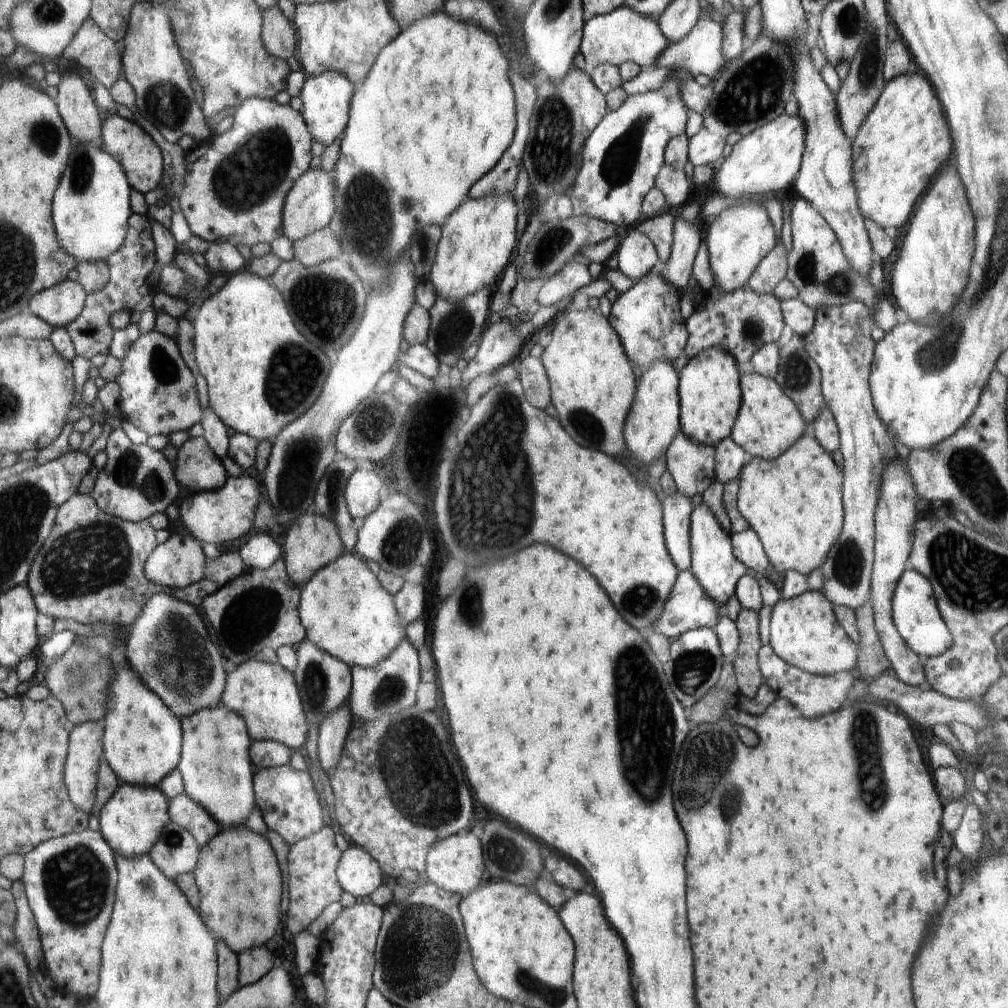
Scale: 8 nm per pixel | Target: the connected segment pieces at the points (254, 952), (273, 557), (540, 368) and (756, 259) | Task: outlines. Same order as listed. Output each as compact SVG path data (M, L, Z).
M264 946L245 950L238 954L237 958L239 960L239 983L241 986L255 983L260 980L261 976L273 969L273 956Z
M254 534L246 544L240 548L240 556L245 561L246 569L270 568L283 554L280 546L269 534Z
M524 358L519 364L519 379L524 386L525 396L539 409L552 403L552 387L549 384L548 370L540 358Z
M757 199L737 202L737 205L723 210L716 221L709 220L710 228L704 233L704 240L706 241L709 254L709 265L715 285L725 293L731 293L733 290L744 286L746 282L749 282L749 278L756 270L758 263L773 250L773 246L778 242L775 235L776 230L773 228L762 201Z

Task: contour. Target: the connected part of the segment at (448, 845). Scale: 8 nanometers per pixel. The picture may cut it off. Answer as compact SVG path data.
M462 832L446 840L440 840L438 844L432 846L429 860L425 870L429 880L447 891L458 892L460 896L476 892L480 886L488 882L483 844L478 840L478 836L474 836L474 832L470 834Z

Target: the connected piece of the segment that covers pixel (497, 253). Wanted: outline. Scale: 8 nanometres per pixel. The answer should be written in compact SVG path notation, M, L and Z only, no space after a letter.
M509 196L470 197L457 208L450 216L450 224L443 224L440 228L442 238L429 274L438 295L460 301L496 282L498 274L506 270L516 246L516 214L518 206Z

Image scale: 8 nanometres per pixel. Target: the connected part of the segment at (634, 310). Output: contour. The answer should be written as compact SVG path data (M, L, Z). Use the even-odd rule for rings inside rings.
M651 272L641 279L640 282L634 282L632 288L619 295L616 302L611 304L608 320L618 336L621 336L630 360L640 368L640 372L644 372L659 361L674 363L682 354L686 340L689 340L689 332L686 332L685 319L680 314L680 298L676 288L667 283L664 277Z

